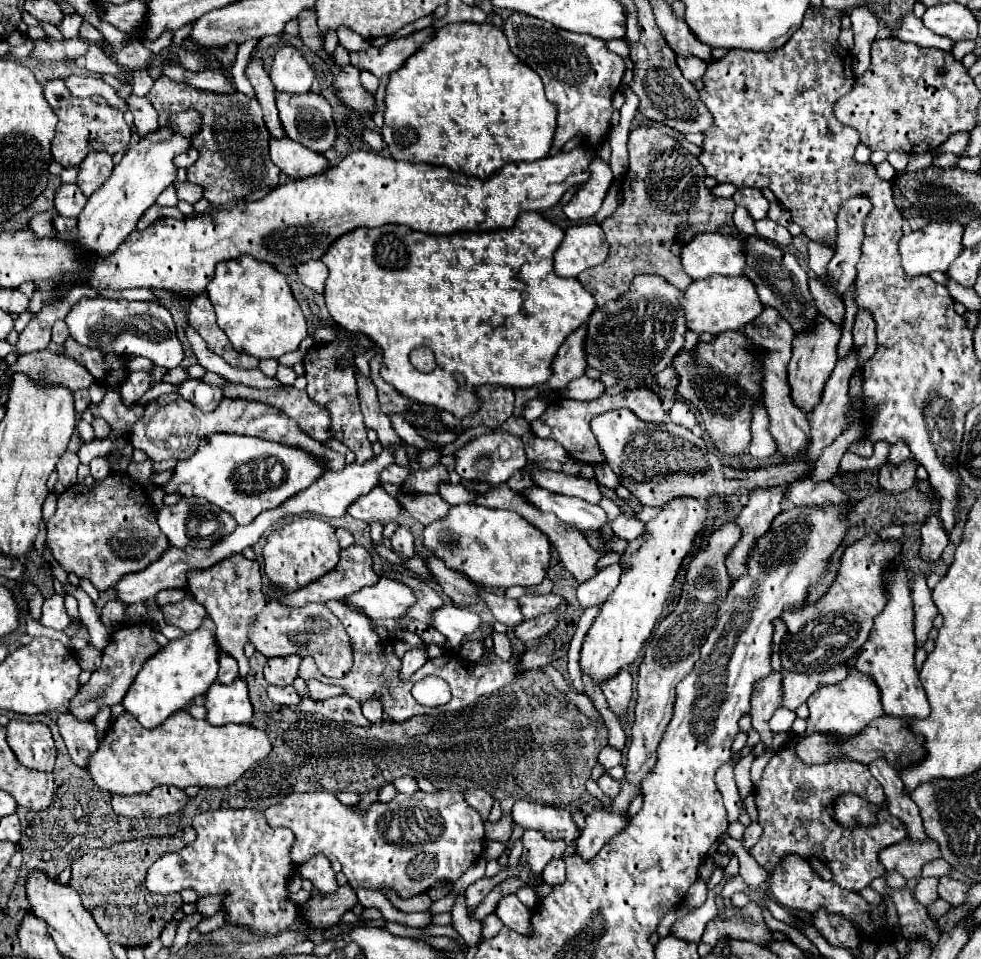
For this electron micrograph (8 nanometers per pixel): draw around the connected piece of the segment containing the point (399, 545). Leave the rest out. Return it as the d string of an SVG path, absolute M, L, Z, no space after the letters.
M399 527L391 537L391 547L397 555L413 557L413 535L407 527Z

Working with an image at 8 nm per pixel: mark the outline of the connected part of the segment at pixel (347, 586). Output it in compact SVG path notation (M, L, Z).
M351 545L347 549L341 551L341 559L337 563L337 567L333 571L329 571L325 577L319 577L317 581L305 585L303 589L295 591L295 593L283 593L279 589L273 591L275 599L281 599L285 605L305 605L309 601L343 601L343 597L349 597L353 593L357 593L361 587L365 585L373 585L379 581L379 575L373 571L373 557L371 553L363 547L363 545Z

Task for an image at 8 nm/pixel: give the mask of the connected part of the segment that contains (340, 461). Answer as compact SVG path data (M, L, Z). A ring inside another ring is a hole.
M179 393L163 395L145 407L145 415L141 417L141 421L135 423L131 441L135 449L143 449L153 461L163 461L173 457L187 459L197 451L199 441L213 433L237 433L237 435L251 435L251 437L261 437L261 439L289 443L289 445L301 445L317 455L327 457L327 465L333 471L339 471L345 467L343 453L337 453L325 443L309 437L295 421L289 421L289 417L285 417L285 413L281 413L279 409L273 409L271 405L265 405L261 401L241 401L241 399L229 399L229 397L223 397L215 411L203 413L195 405L185 401Z

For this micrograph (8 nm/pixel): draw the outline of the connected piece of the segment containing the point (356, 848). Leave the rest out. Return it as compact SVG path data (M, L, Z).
M439 789L435 793L417 791L413 795L399 793L391 803L373 803L363 815L355 807L345 807L333 793L291 793L279 805L265 811L267 823L271 827L287 827L293 831L295 841L291 849L291 861L303 865L309 857L317 853L325 855L329 861L339 861L343 873L353 889L393 889L401 899L409 899L417 893L425 893L437 883L455 883L479 857L483 851L483 819L481 815L465 805L465 799L457 791Z

